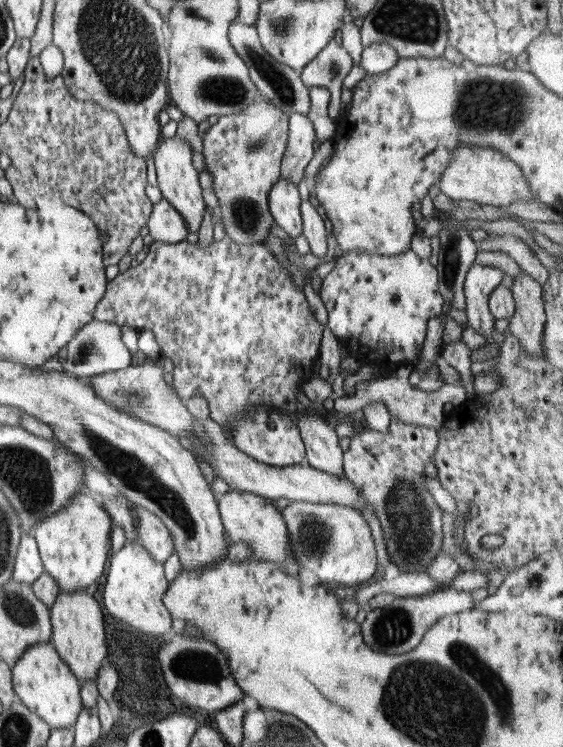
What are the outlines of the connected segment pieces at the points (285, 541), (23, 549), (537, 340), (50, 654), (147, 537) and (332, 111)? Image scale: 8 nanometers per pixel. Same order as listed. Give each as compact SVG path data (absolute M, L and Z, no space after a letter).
M230 489L220 495L222 499L217 503L219 513L225 528L225 535L230 544L242 543L252 548L253 560L258 562L276 562L282 572L288 573L286 566L296 568L296 559L292 555L290 538L284 517L279 509L266 502L266 498L240 490Z
M32 534L22 535L12 579L31 585L44 571L44 564Z
M526 272L516 276L511 287L515 313L510 318L509 333L518 338L522 348L531 356L544 358L544 324L546 313L543 287Z
M38 642L25 650L12 667L12 687L28 710L38 714L51 729L71 728L83 708L79 680L60 658L52 642Z
M133 506L132 510L138 521L137 531L140 544L156 562L164 564L170 554L175 552L170 530L158 516L142 506Z
M332 39L301 72L307 87L323 86L330 91L328 115L333 121L339 116L342 81L353 66L346 49Z

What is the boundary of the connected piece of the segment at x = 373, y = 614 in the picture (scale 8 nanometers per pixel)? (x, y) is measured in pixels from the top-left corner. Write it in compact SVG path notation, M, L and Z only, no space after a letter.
M446 590L434 591L428 595L416 597L396 597L390 605L375 608L368 612L366 619L360 624L364 641L374 651L389 655L410 652L422 641L424 633L430 625L446 615L458 614L474 608L474 599L470 591Z

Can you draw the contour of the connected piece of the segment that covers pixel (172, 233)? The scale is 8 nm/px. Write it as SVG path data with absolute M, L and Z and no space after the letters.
M164 197L153 204L148 219L148 232L154 241L179 243L186 240L188 230L184 218L168 203Z

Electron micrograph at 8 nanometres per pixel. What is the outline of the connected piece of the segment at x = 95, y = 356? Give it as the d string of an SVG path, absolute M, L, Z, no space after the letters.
M92 319L70 339L67 349L68 355L62 363L62 368L76 377L93 377L132 365L132 356L122 340L121 326L112 322Z

